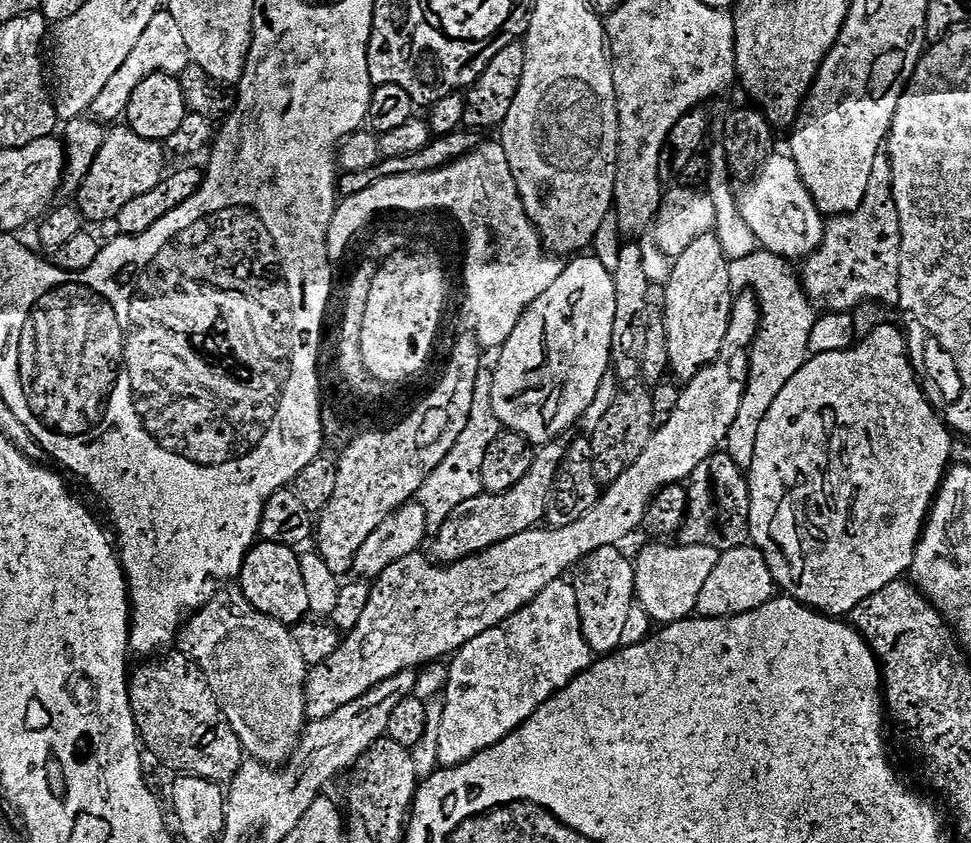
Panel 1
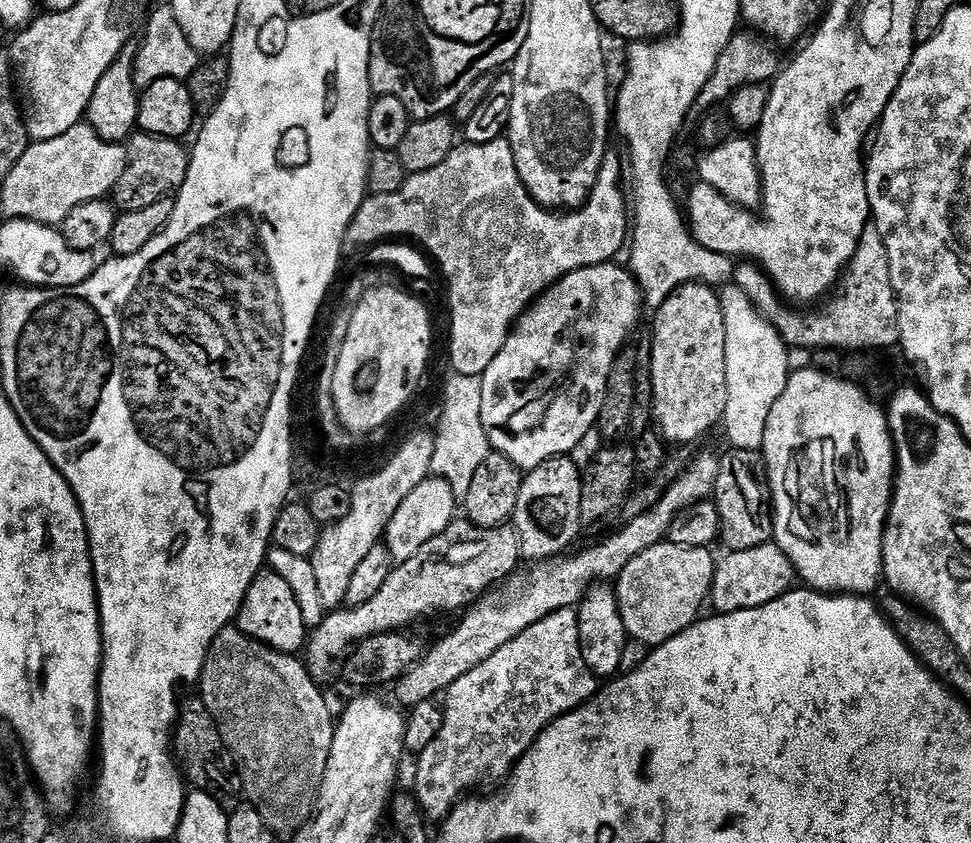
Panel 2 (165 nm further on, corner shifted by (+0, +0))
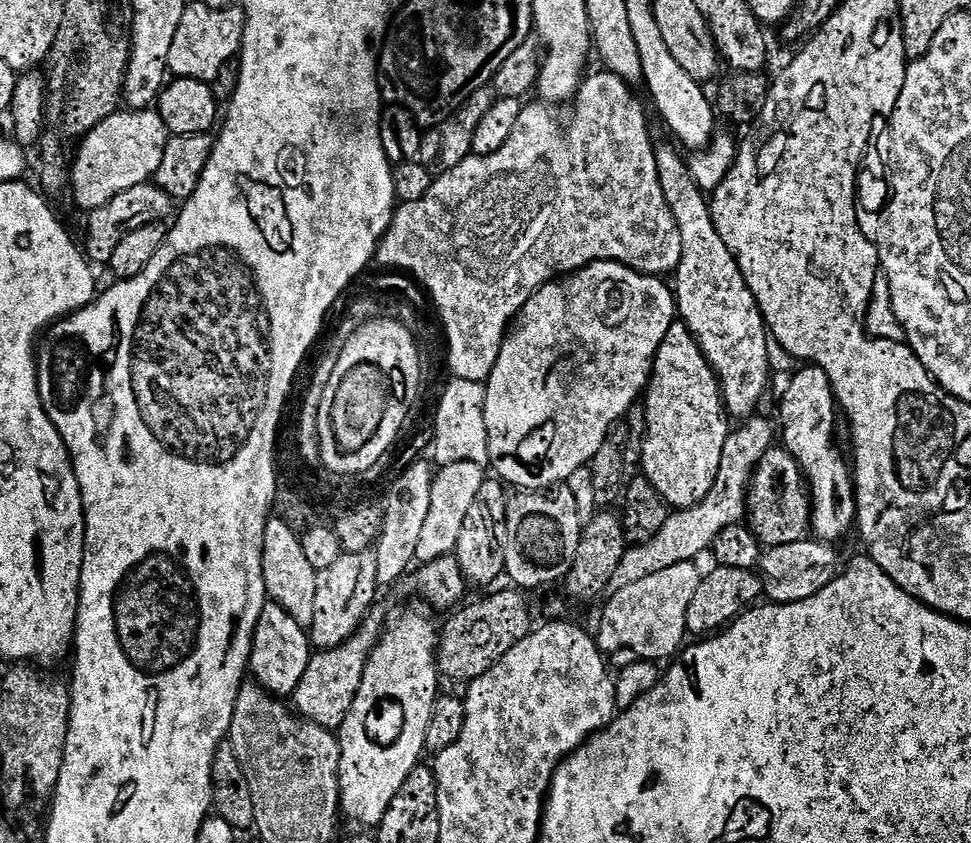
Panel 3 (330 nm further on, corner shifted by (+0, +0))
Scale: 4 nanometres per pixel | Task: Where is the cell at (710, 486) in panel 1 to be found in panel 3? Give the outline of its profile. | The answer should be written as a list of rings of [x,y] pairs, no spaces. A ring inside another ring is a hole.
[[[773,446],[768,449],[761,460],[756,463],[752,472],[752,482],[748,486],[748,506],[746,509],[746,524],[752,533],[760,539],[761,545],[768,548],[784,546],[787,543],[798,542],[809,535],[812,526],[812,498],[806,477],[800,470],[800,464],[783,446]]]

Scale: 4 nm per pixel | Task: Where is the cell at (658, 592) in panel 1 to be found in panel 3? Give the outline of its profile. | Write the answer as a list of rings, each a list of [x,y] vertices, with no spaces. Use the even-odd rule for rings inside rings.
[[[692,562],[670,566],[659,574],[650,574],[650,578],[641,578],[639,582],[611,593],[600,616],[600,633],[597,631],[594,636],[600,651],[611,654],[630,650],[641,660],[671,661],[686,640],[686,610],[690,610],[690,602],[702,579],[702,572],[696,567]]]

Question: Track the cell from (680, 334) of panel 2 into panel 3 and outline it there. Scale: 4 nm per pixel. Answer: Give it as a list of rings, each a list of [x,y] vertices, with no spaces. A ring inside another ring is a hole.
[[[677,322],[666,330],[642,401],[648,423],[642,474],[662,494],[669,509],[692,508],[710,494],[710,486],[718,478],[730,417],[720,392],[720,379],[684,323]]]

